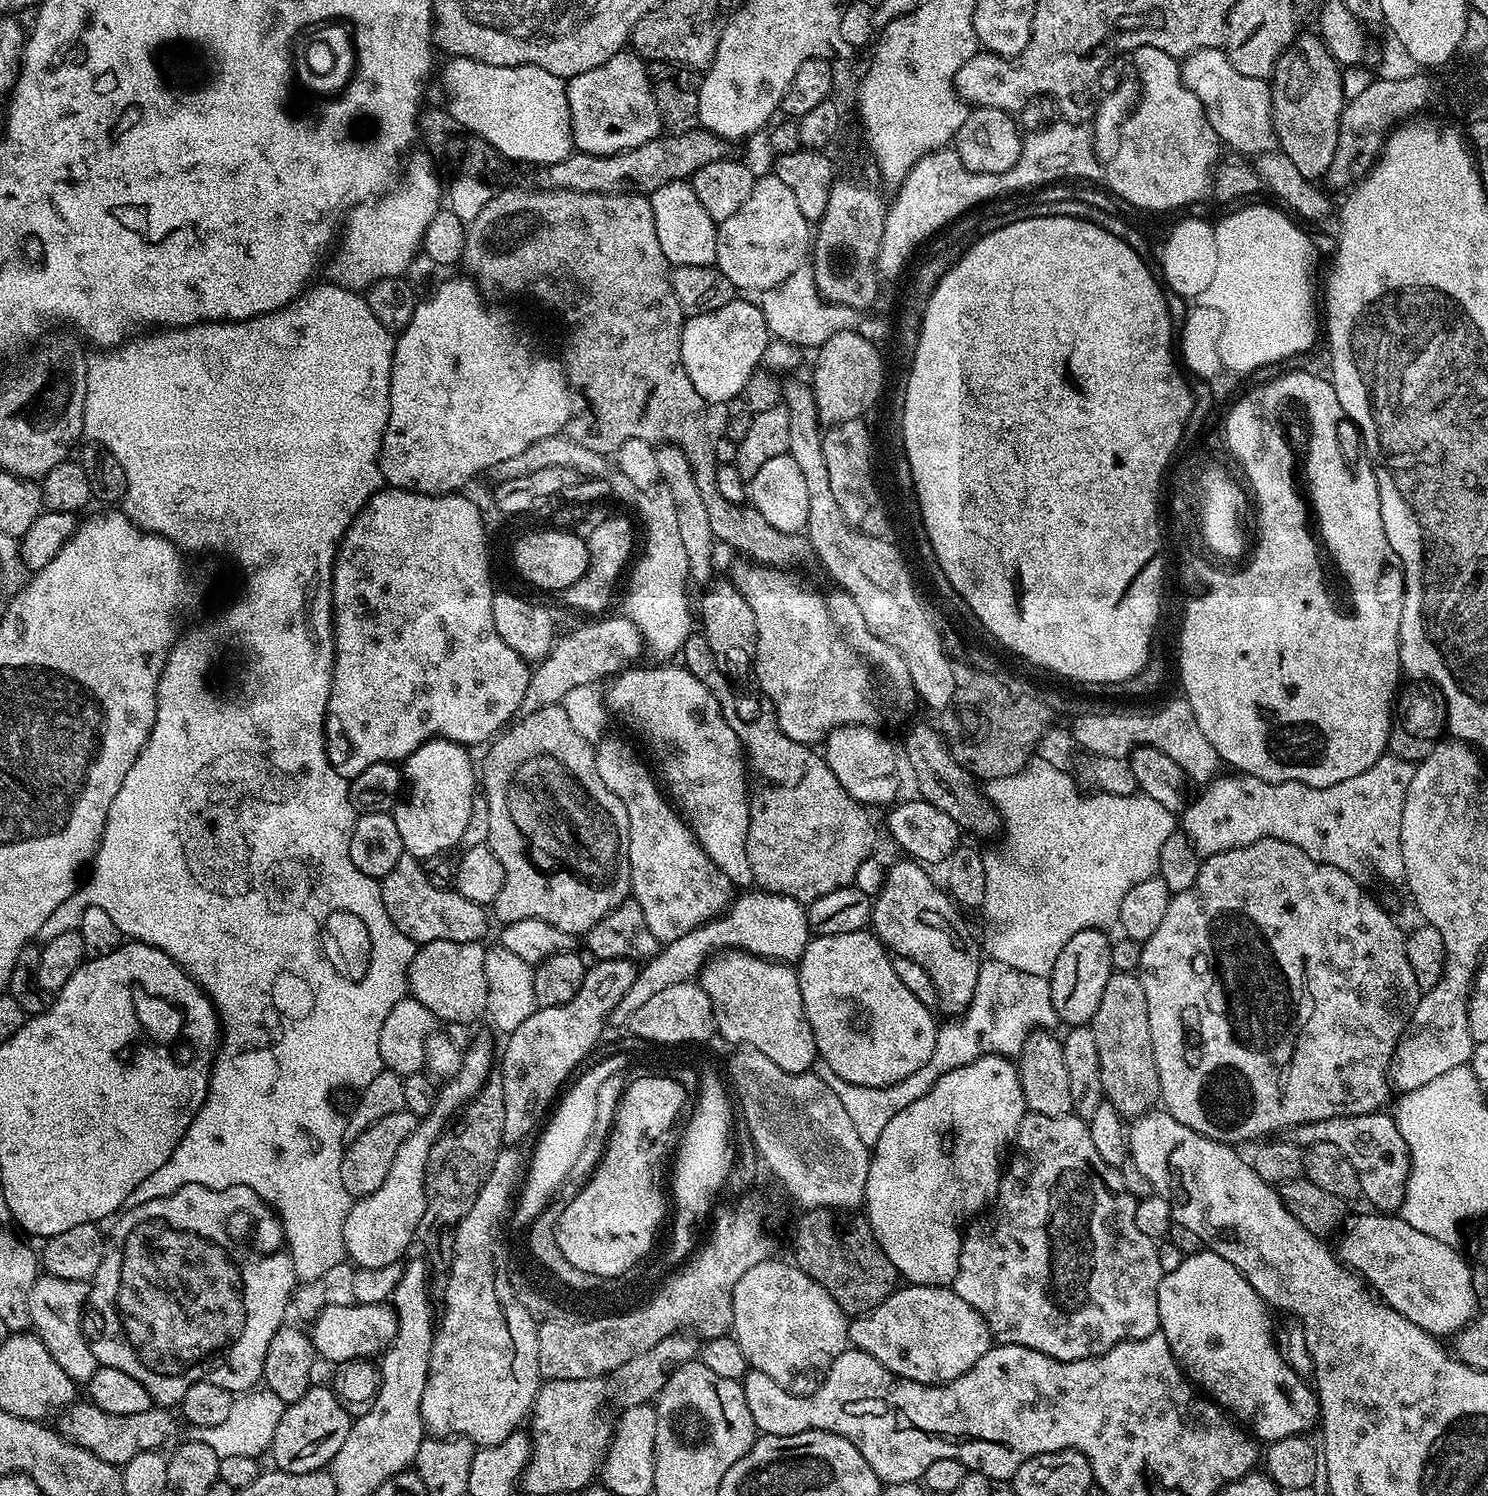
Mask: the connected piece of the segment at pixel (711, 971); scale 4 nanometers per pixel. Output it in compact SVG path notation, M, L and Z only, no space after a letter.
M725 950L705 964L698 983L710 998L716 1032L736 1044L732 1046L758 1050L787 1072L807 1072L815 1065L818 1053L814 1030L806 1018L806 1006L802 1006L797 969L791 963Z

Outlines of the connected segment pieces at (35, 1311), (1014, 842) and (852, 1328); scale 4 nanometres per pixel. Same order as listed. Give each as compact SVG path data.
M47 1274L37 1275L30 1290L30 1318L35 1335L50 1350L50 1358L54 1358L54 1362L58 1362L58 1366L62 1366L62 1370L66 1370L66 1374L80 1386L94 1378L98 1367L89 1337L84 1337L84 1324L80 1321L84 1316L84 1304L86 1308L89 1300L90 1288L85 1281Z
M1033 758L1018 774L1008 778L994 778L983 785L982 791L991 802L1000 818L1002 833L1004 832L1004 844L997 848L992 848L989 852L983 853L984 865L986 872L992 872L996 876L1028 876L1030 882L1037 886L1043 884L1055 884L1056 886L1056 908L1054 915L1060 920L1060 932L1072 932L1078 934L1078 931L1084 929L1101 929L1106 930L1117 923L1120 917L1122 898L1138 884L1140 881L1153 879L1158 873L1158 854L1162 854L1162 846L1166 843L1166 838L1170 838L1172 832L1177 831L1178 816L1177 813L1166 810L1166 806L1154 802L1154 798L1143 794L1133 794L1131 796L1119 796L1118 794L1106 794L1097 791L1096 796L1083 796L1080 788L1071 780L1068 772L1058 770L1058 766L1050 766L1050 762L1039 758Z
M913 1284L897 1287L874 1310L857 1316L848 1326L848 1343L853 1348L870 1354L870 1358L878 1358L886 1370L894 1375L906 1378L910 1382L919 1384L949 1384L954 1378L966 1374L986 1350L993 1347L994 1337L988 1329L988 1323L970 1306L958 1298L958 1294L951 1287L935 1284Z

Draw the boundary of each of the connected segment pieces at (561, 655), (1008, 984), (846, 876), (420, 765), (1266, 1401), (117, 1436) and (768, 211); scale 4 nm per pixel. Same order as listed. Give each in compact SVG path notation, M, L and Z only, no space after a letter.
M605 615L596 618L593 624L584 624L568 633L564 638L555 641L551 652L547 656L548 666L548 697L547 703L559 704L570 690L587 684L600 684L609 678L615 678L621 672L641 663L640 655L645 655L646 645L644 635L634 626L627 615Z
M985 959L978 970L978 986L974 986L970 1006L959 1018L944 1023L936 1029L934 1054L946 1058L962 1056L958 1066L966 1066L979 1056L992 1053L1009 1058L1019 1057L1030 1033L1037 1029L1055 1029L1058 1021L1047 976L1026 974L1005 962Z
M715 666L691 669L694 678L714 694L730 730L744 747L746 775L748 777L748 817L750 826L746 834L746 858L750 858L750 870L757 889L789 896L805 906L813 904L830 890L849 887L860 872L860 867L872 856L876 848L876 828L868 817L869 809L859 804L834 776L834 770L824 761L815 747L786 738L778 726L778 714L774 702L759 691L739 692L737 685Z
M433 738L418 746L418 750L411 752L403 761L402 771L410 788L412 784L412 793L408 796L408 804L397 803L392 817L394 822L398 822L398 834L407 855L423 862L430 858L430 854L453 851L457 847L455 844L463 838L472 820L472 803L478 800L478 768L472 765L472 756L468 752L471 751L465 745L456 744L453 740Z
M1201 1250L1185 1255L1180 1261L1181 1264L1169 1267L1160 1279L1158 1318L1159 1331L1170 1342L1170 1350L1185 1376L1197 1389L1214 1398L1221 1409L1236 1412L1237 1421L1245 1420L1240 1422L1247 1425L1257 1441L1271 1442L1311 1433L1320 1418L1320 1401L1316 1399L1313 1385L1290 1367L1281 1345L1280 1348L1276 1345L1272 1337L1272 1320L1268 1317L1269 1305L1235 1266L1214 1251Z
M77 1402L59 1417L58 1431L65 1440L90 1450L102 1462L122 1466L138 1454L163 1449L163 1444L176 1432L177 1417L168 1412L171 1411L167 1407L152 1406L136 1414L110 1414L91 1402Z
M775 174L760 176L756 185L750 190L750 198L730 214L730 218L719 221L716 229L718 250L716 251L715 267L720 270L733 284L736 290L745 288L748 292L759 294L770 290L785 280L795 277L801 270L800 263L807 261L810 256L810 221L804 217L802 210L798 210L798 201L787 188L786 182Z

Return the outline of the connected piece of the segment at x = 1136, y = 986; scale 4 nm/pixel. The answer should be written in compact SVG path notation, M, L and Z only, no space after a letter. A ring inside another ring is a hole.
M1113 970L1106 987L1102 990L1102 1002L1098 1002L1098 1010L1092 1019L1090 1031L1092 1031L1092 1044L1096 1047L1096 1064L1100 1067L1100 1088L1104 1091L1103 1099L1112 1104L1120 1117L1128 1122L1153 1111L1160 1100L1160 1079L1154 1058L1154 1046L1150 1038L1146 990L1142 990L1142 982L1135 971Z

